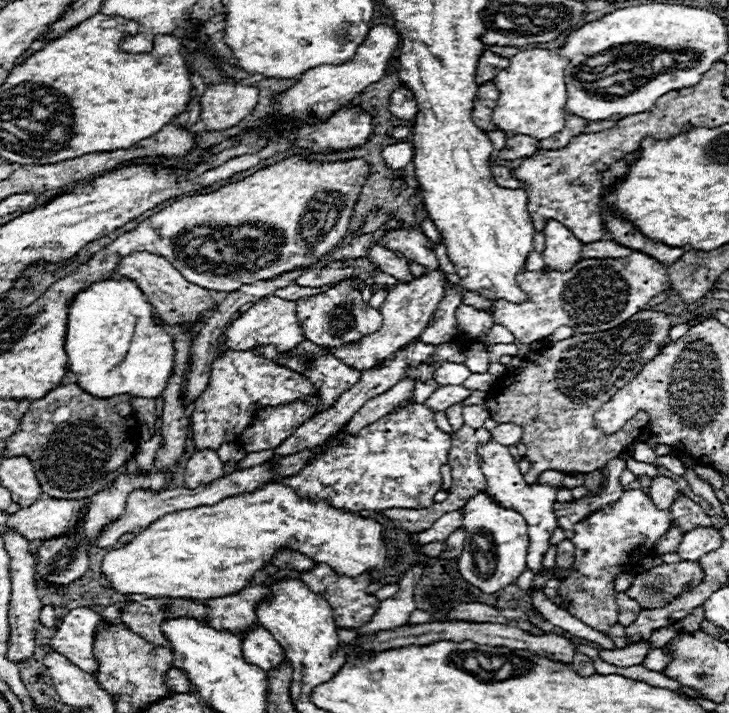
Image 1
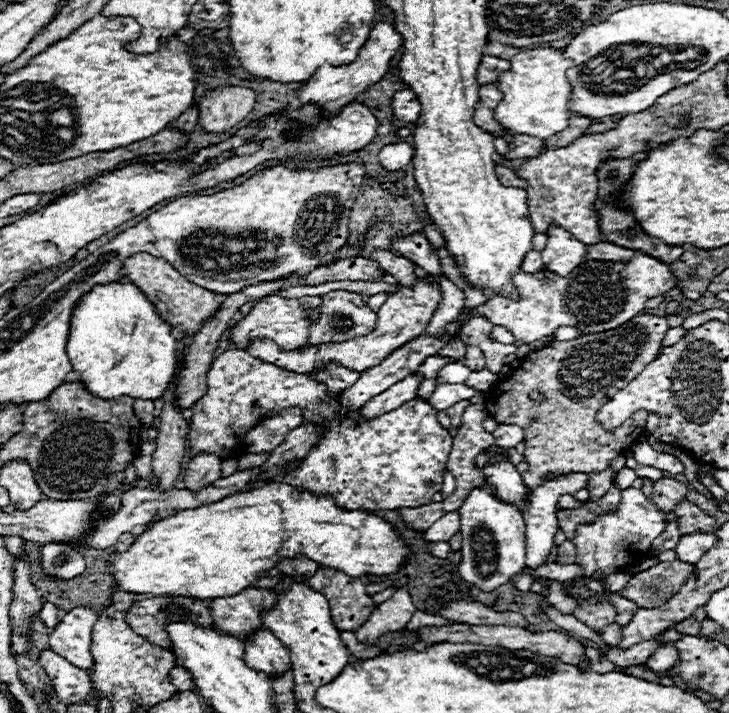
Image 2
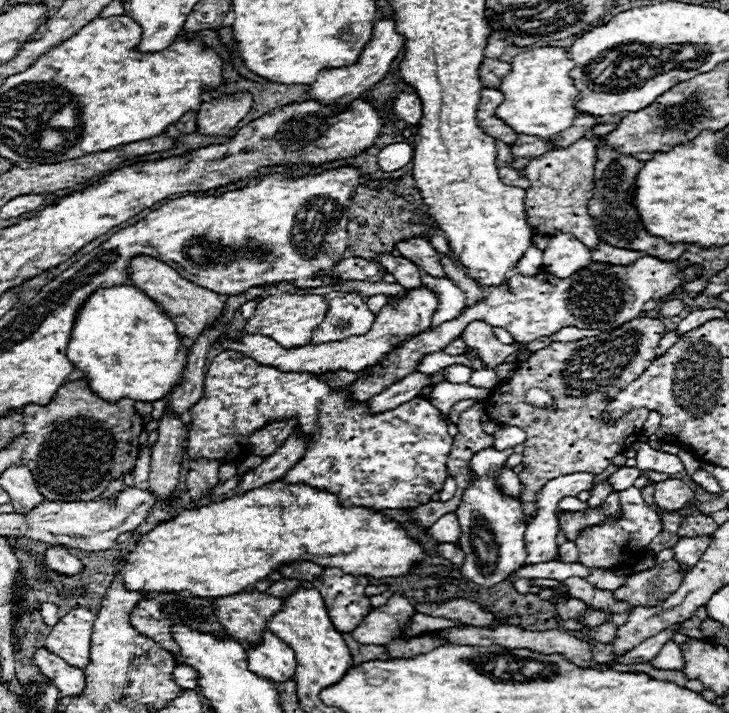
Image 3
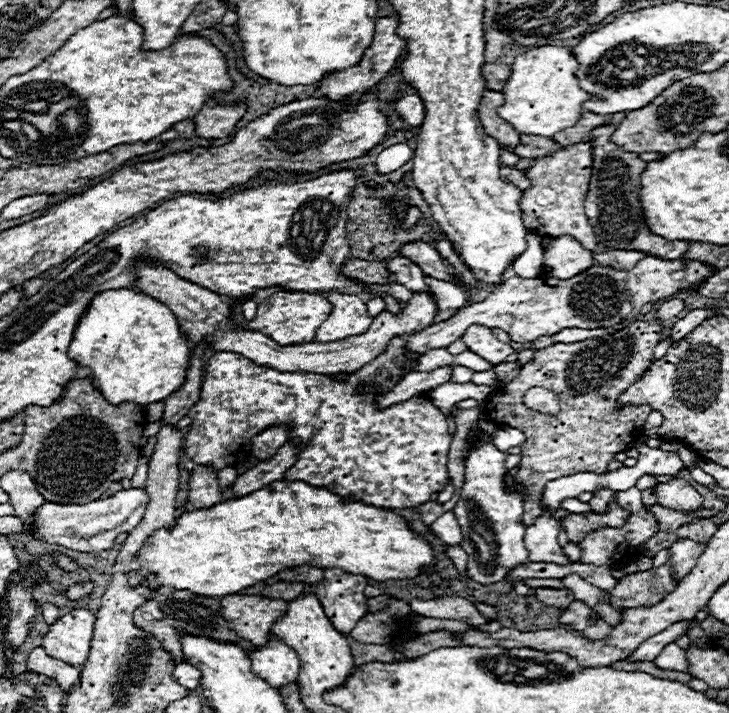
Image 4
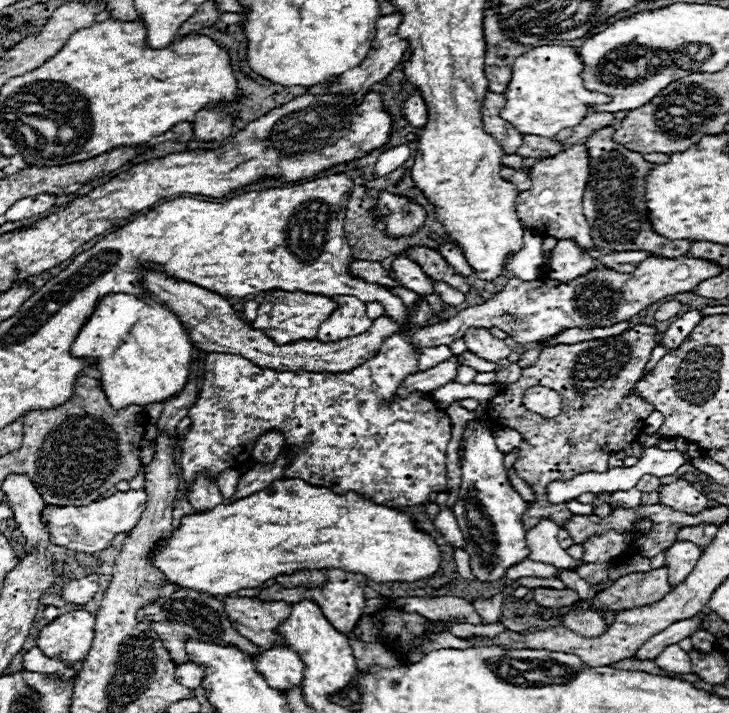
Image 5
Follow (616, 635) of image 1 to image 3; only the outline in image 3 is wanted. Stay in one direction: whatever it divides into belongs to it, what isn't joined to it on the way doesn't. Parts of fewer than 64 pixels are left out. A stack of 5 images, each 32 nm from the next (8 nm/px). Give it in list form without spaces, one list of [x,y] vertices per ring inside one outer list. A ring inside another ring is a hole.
[[[600,624],[596,628],[589,628],[589,638],[592,640],[600,640],[600,642],[610,642],[614,638],[616,626],[614,624]]]

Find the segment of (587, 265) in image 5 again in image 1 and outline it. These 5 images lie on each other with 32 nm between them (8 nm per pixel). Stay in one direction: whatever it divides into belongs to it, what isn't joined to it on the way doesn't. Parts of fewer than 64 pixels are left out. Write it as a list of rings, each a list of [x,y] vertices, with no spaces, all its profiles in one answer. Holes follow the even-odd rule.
[[[550,220],[544,228],[544,236],[546,250],[542,252],[542,258],[548,268],[568,272],[582,260],[582,242],[568,228],[560,226],[560,222]]]

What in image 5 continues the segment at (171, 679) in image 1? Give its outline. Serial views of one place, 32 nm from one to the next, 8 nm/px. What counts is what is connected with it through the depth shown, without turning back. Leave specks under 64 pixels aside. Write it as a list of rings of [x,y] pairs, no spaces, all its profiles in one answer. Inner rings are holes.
[[[182,664],[182,666],[176,666],[176,680],[182,684],[182,686],[188,686],[188,688],[198,688],[204,680],[204,670],[202,666],[198,664]]]

